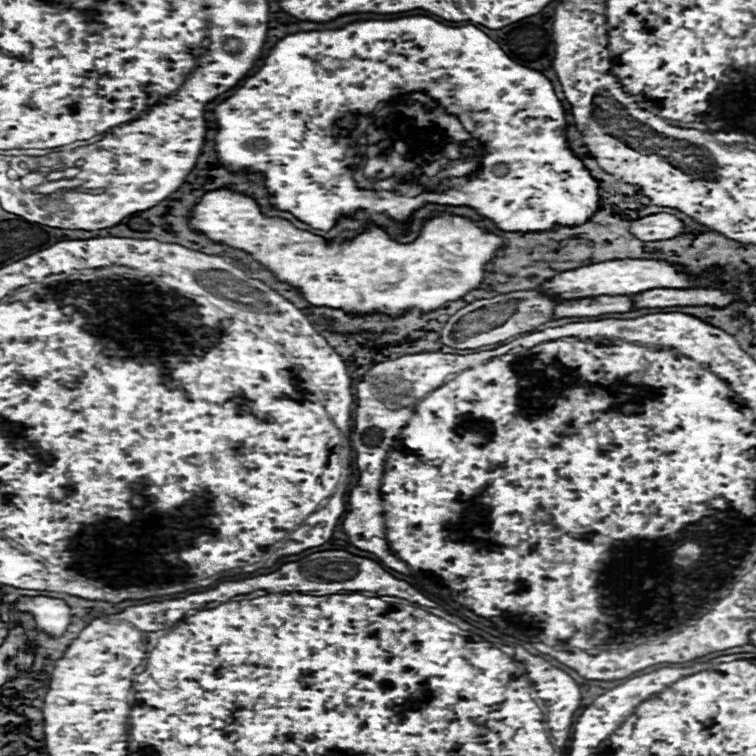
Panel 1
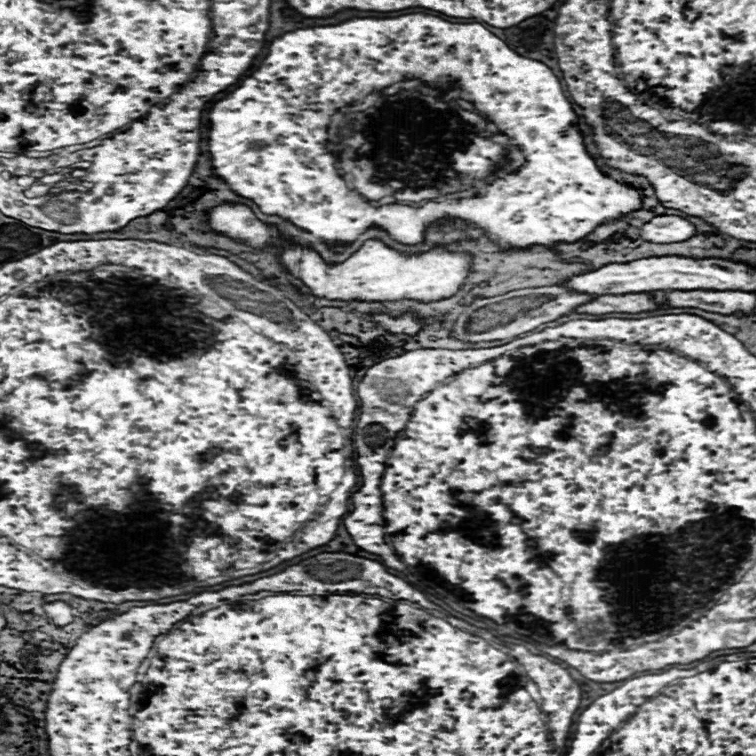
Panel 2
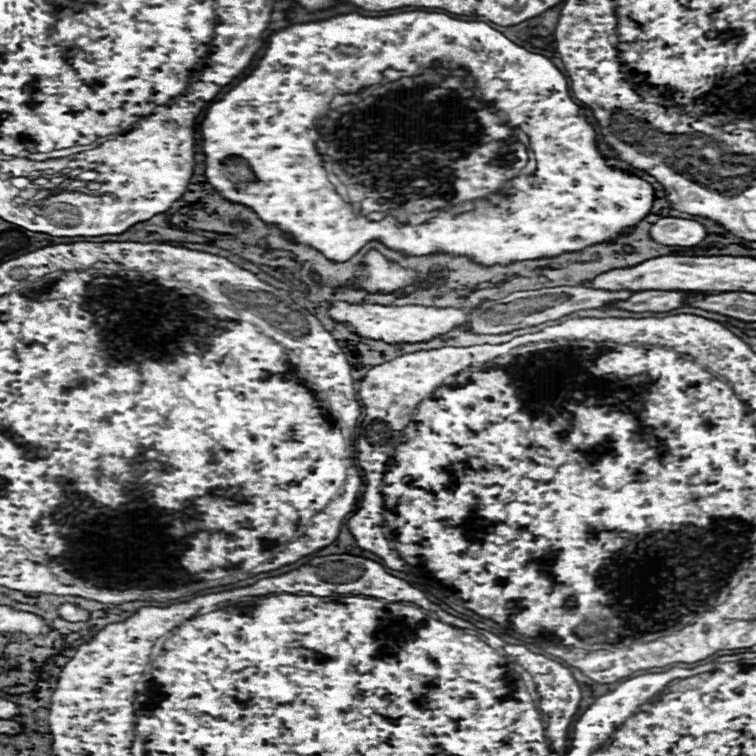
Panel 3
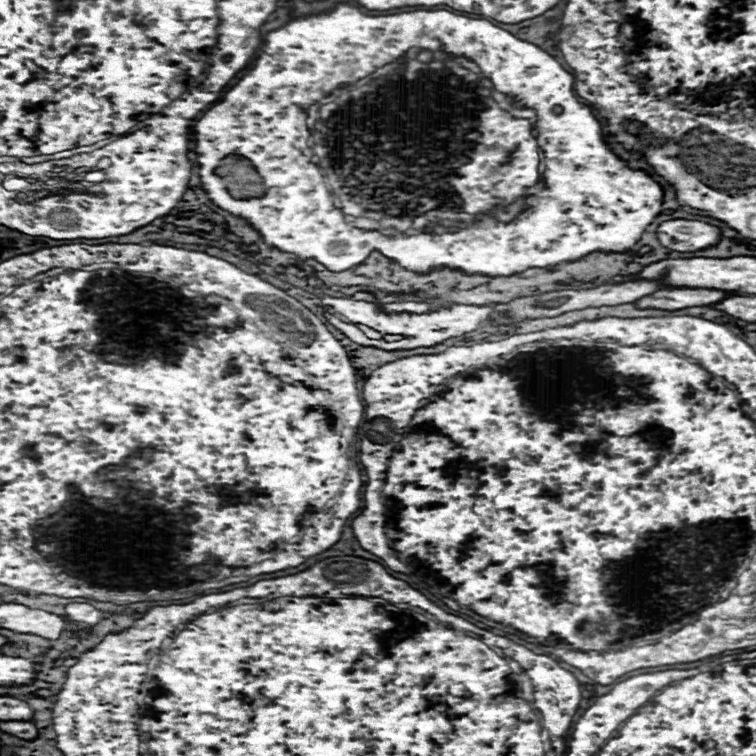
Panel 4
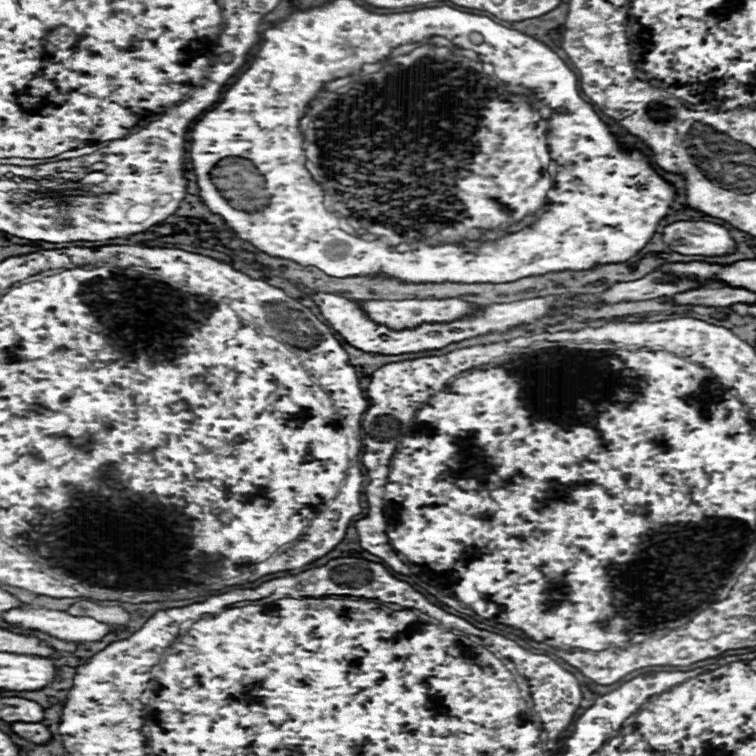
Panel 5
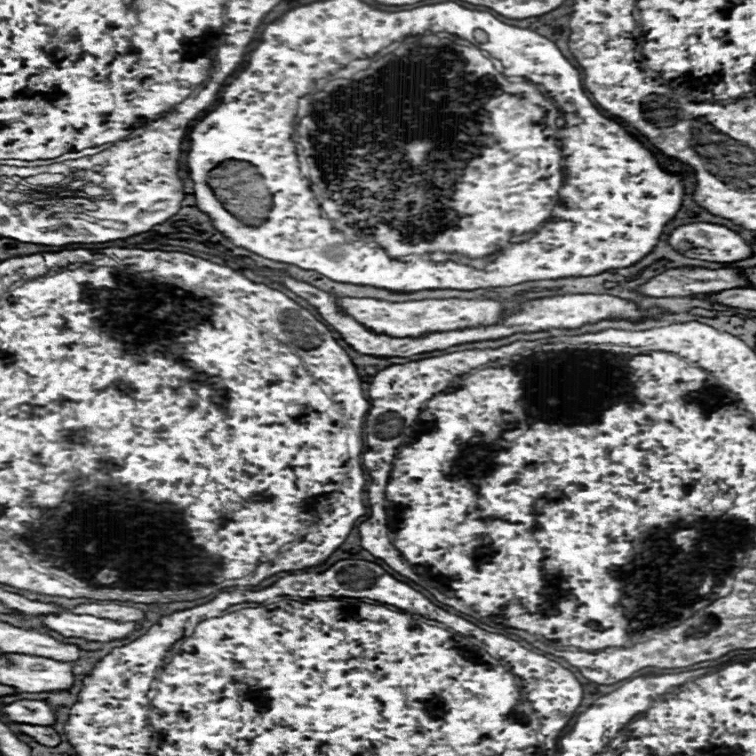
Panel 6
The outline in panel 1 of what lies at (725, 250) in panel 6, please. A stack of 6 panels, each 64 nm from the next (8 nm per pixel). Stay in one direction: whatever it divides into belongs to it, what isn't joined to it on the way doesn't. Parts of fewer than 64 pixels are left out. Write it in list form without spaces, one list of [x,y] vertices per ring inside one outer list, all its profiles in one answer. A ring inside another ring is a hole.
[[[652,214],[632,222],[630,232],[644,242],[658,242],[680,236],[684,232],[684,224],[680,218],[672,214]]]

